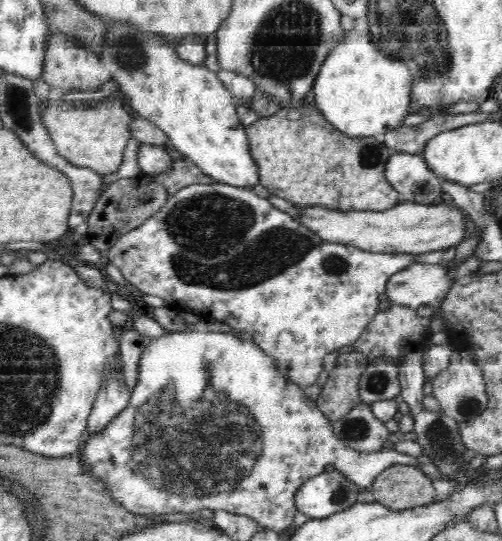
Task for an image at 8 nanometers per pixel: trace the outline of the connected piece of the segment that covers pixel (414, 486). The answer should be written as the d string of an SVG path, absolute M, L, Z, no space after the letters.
M403 463L385 467L373 479L371 492L374 502L391 508L392 511L422 506L435 499L435 487L431 478L412 465Z

